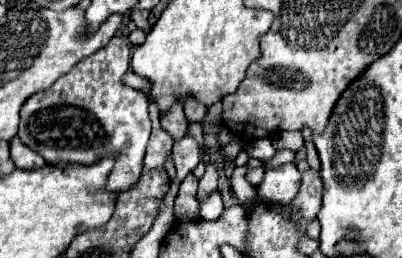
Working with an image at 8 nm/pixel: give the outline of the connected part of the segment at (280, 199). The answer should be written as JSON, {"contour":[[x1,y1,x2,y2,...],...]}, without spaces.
{"contour":[[294,163,282,165,278,169,266,169,266,177,257,187,258,197,272,205,290,205,300,191,302,175]]}

